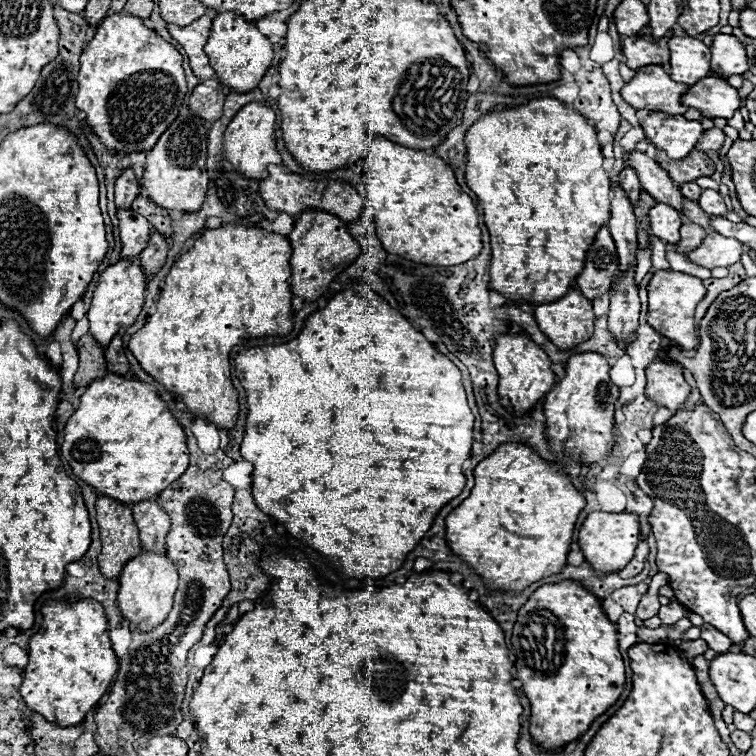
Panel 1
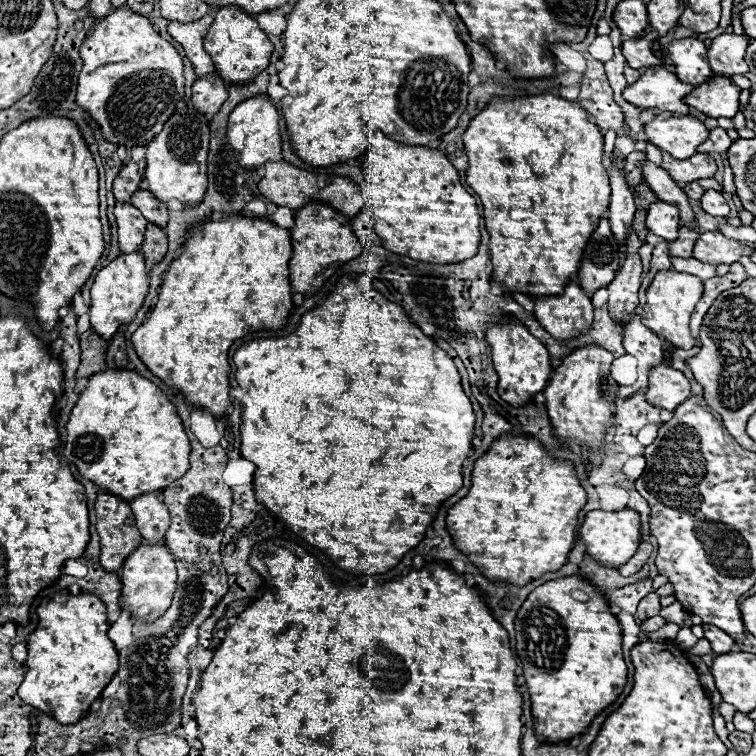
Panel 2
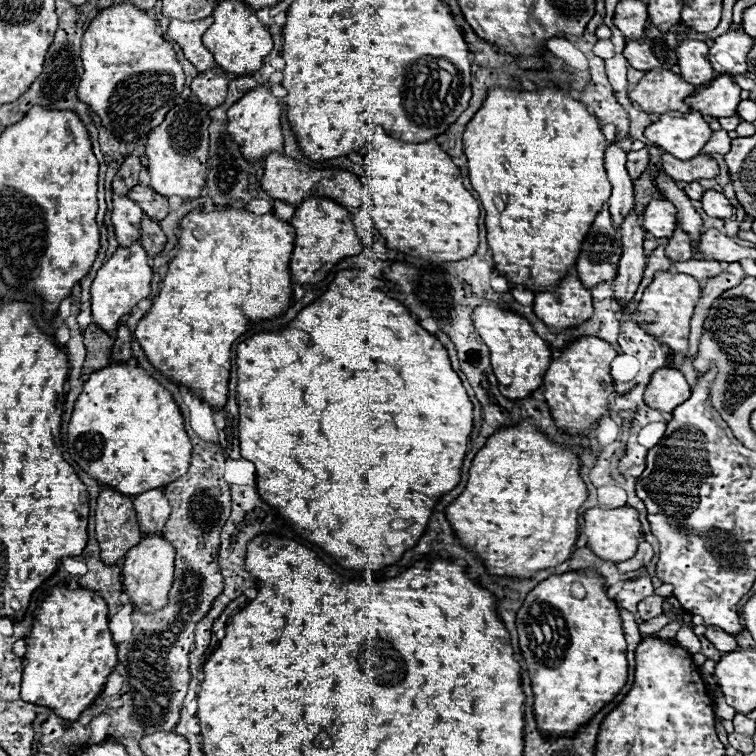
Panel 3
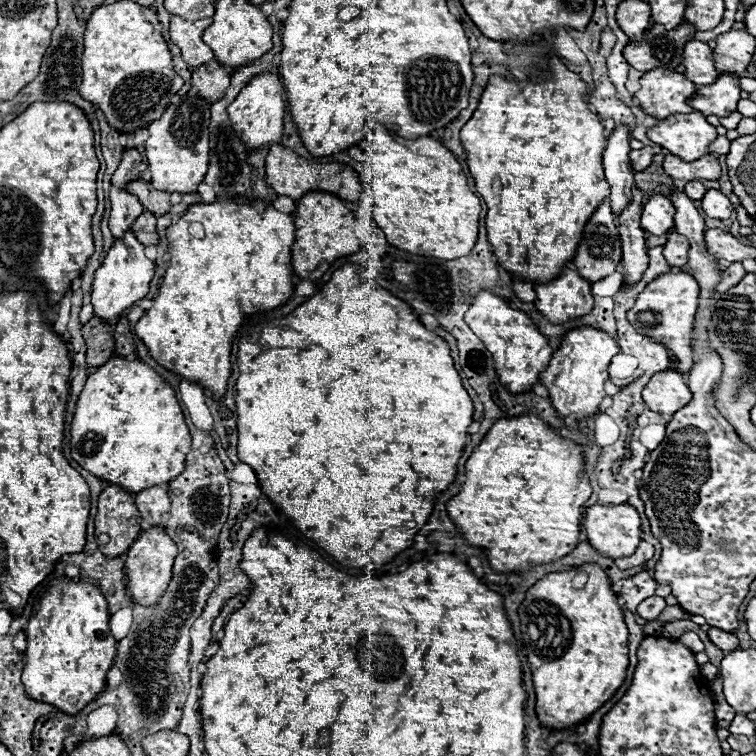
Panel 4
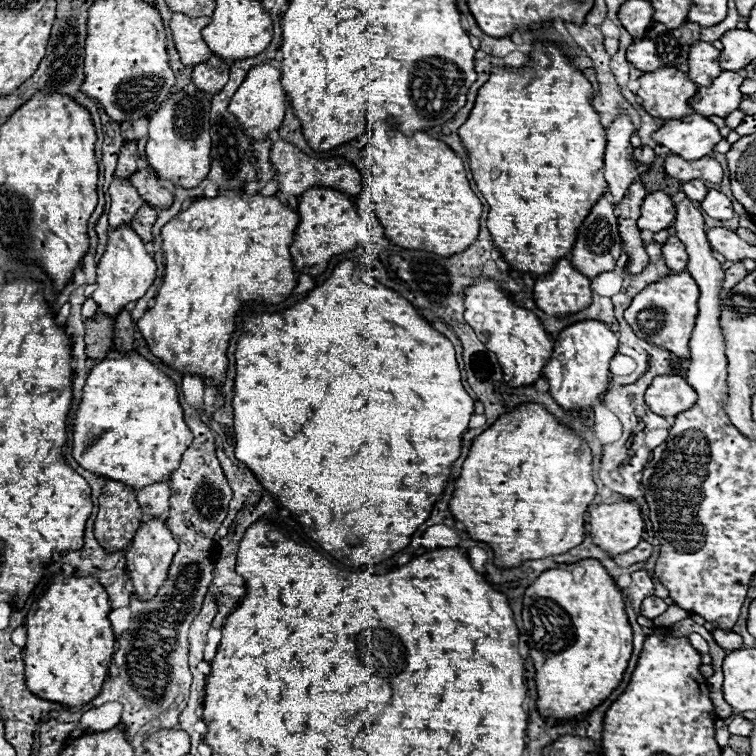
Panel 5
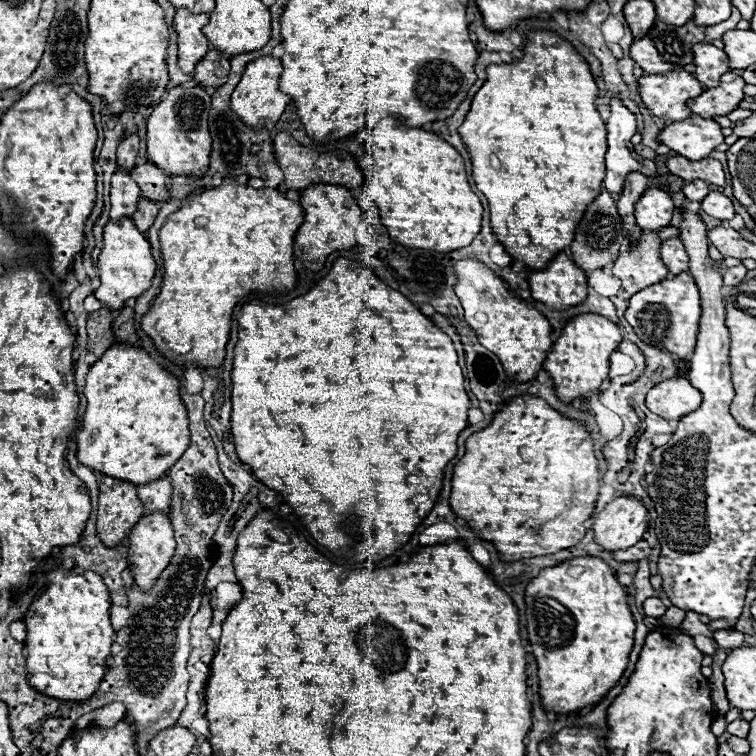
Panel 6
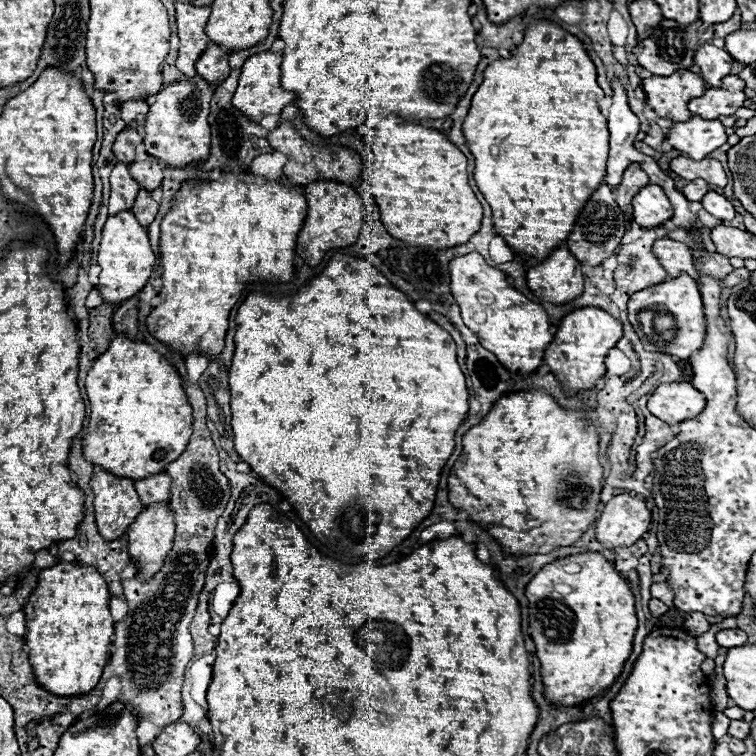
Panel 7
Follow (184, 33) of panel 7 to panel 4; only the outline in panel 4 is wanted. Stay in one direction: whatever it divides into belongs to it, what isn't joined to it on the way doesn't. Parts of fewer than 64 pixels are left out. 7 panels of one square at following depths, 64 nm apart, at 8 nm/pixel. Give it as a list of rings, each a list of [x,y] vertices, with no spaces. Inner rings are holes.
[[[172,16],[170,20],[170,30],[168,30],[170,40],[180,46],[182,58],[194,68],[200,68],[214,58],[210,46],[202,42],[202,34],[210,24],[212,24],[212,18],[184,20],[184,18]]]

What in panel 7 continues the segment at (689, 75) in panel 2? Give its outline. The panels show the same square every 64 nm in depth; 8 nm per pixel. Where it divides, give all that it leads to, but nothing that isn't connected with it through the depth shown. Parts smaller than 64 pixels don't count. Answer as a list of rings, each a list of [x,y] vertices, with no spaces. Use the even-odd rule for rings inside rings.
[[[702,44],[696,50],[694,64],[700,66],[700,76],[708,86],[720,86],[722,78],[730,74],[734,58],[724,50],[712,44]]]

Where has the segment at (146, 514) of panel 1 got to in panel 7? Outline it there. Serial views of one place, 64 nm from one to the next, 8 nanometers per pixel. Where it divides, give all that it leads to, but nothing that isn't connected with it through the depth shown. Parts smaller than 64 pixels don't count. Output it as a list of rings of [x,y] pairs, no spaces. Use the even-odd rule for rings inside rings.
[[[166,472],[154,474],[154,476],[144,478],[144,480],[138,480],[136,490],[138,490],[138,496],[140,496],[142,504],[144,506],[166,504],[170,500],[170,482],[172,482],[172,478]]]

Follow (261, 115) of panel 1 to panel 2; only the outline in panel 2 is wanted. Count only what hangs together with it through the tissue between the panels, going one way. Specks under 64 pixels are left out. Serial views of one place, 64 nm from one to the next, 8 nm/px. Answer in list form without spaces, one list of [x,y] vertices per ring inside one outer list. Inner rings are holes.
[[[256,96],[250,100],[244,100],[238,104],[228,120],[228,144],[238,156],[238,164],[244,170],[256,170],[266,162],[280,162],[282,160],[282,148],[280,148],[280,128],[278,128],[278,110],[270,102],[268,96]]]

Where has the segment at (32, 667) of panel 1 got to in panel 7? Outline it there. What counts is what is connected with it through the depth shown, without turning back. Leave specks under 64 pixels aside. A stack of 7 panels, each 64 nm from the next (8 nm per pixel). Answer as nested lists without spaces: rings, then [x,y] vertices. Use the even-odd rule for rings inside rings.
[[[60,562],[40,572],[38,588],[32,592],[32,596],[24,606],[26,646],[30,648],[30,666],[34,670],[34,678],[42,688],[50,690],[50,694],[82,696],[94,690],[94,686],[98,684],[102,670],[108,662],[110,644],[114,636],[114,620],[110,616],[108,602],[110,602],[110,592],[104,578],[102,574],[98,574],[98,570],[90,566]]]

